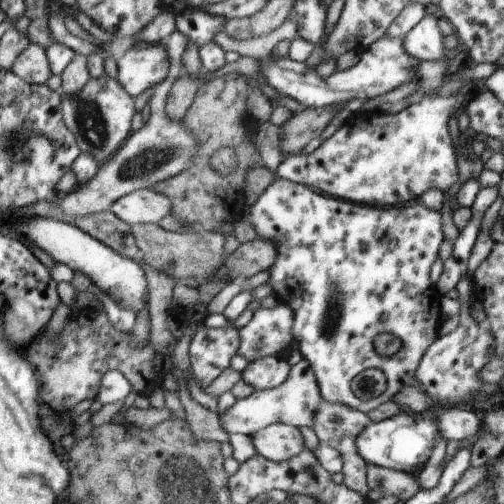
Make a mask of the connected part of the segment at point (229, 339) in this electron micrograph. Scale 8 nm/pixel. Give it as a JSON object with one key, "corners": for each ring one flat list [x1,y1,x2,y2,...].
{"corners":[[200,324,194,332,189,359,194,380,205,390,230,366,230,360,238,354,240,336,236,326,208,328]]}

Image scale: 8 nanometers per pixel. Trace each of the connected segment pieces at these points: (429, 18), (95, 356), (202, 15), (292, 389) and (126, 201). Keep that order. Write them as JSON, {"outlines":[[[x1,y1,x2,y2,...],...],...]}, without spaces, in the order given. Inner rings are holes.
{"outlines":[[[428,13,408,34,404,35,404,50,420,61,444,62,448,58,444,37,438,26,438,18]],[[91,309,72,314,66,323,64,332,56,340,40,338,38,342,32,342,26,348,26,354,28,354,30,362,34,362,34,366,38,366,38,370,42,370,42,382,46,386,46,394,42,394,42,400,57,413,73,410,74,406,80,404,82,400,96,399,98,388,101,388,102,376,108,370,120,370,130,381,133,390,139,394,152,390,154,388,152,382,156,382,156,380,162,382,160,370,156,370,156,366,154,366,154,358,157,358,157,352,150,346,150,343,144,344,142,348,134,348,132,337,132,332,118,332,103,311]],[[186,11,175,16,175,28,187,37,189,45,202,48,214,42,217,33,224,32,226,18,206,11]],[[306,359,300,360,296,365,291,366,288,378,271,389,254,391,252,396,244,400,237,400,236,404,219,414,222,430,230,434,246,434,254,436,259,430,271,424,286,423,297,427,314,426,314,414,318,414,318,406,322,402,316,374]],[[155,188,140,189,119,198,112,205,111,211,129,225,158,225,165,217,173,214,174,202]]]}

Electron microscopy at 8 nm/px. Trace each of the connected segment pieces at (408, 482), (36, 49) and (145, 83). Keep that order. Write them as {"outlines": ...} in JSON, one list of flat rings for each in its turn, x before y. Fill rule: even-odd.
{"outlines":[[[367,464,366,476,369,490,376,490,384,497,394,495,404,503,421,489,412,473]],[[30,43,12,64,11,70,26,82,44,84,50,78,50,62,40,46]],[[165,41,134,46,116,59,118,82,131,95,140,96,148,88,166,80,168,54]]]}

